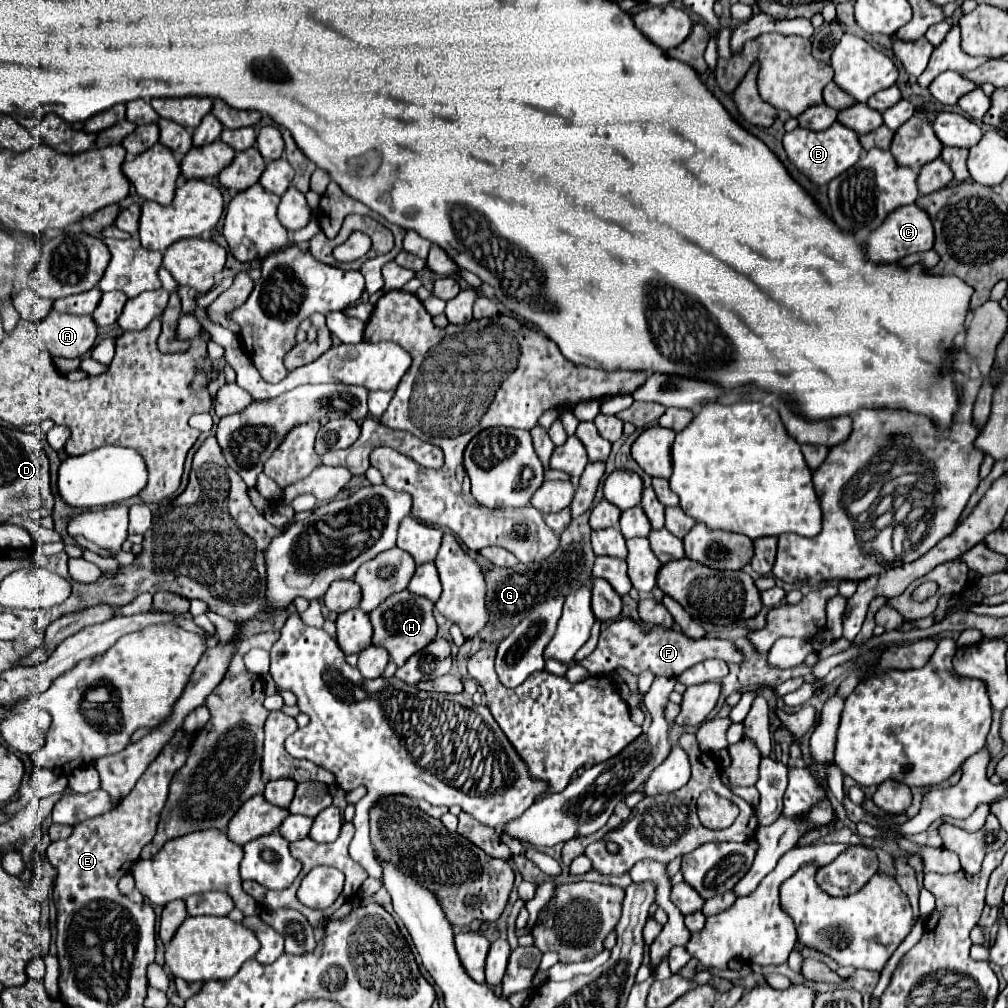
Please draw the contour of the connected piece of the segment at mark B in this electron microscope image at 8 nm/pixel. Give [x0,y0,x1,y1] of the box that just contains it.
[782,121,862,185]

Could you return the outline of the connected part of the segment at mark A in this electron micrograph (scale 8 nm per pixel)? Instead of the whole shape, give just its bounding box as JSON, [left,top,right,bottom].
[36,304,98,359]

